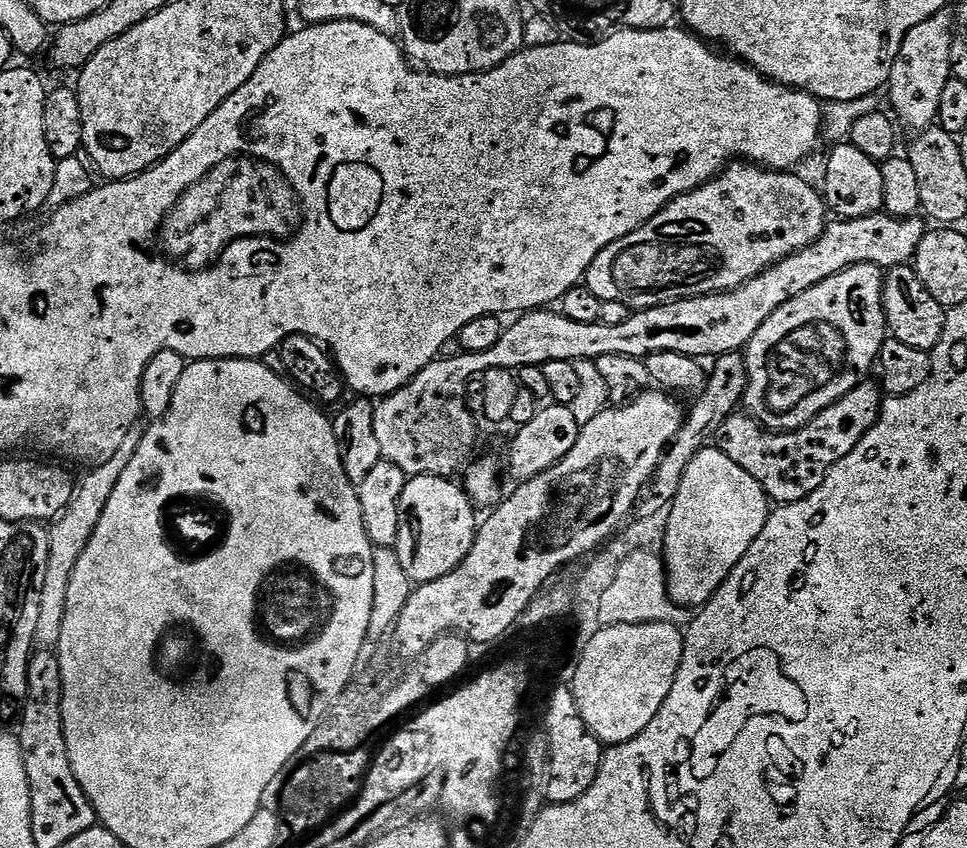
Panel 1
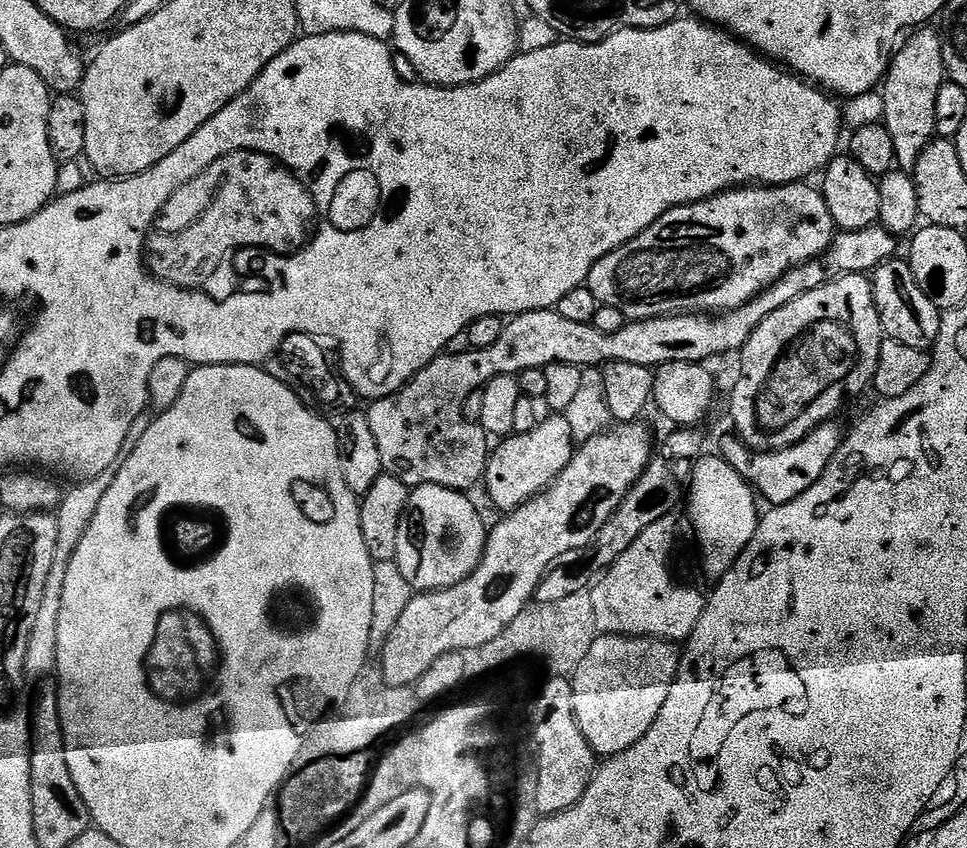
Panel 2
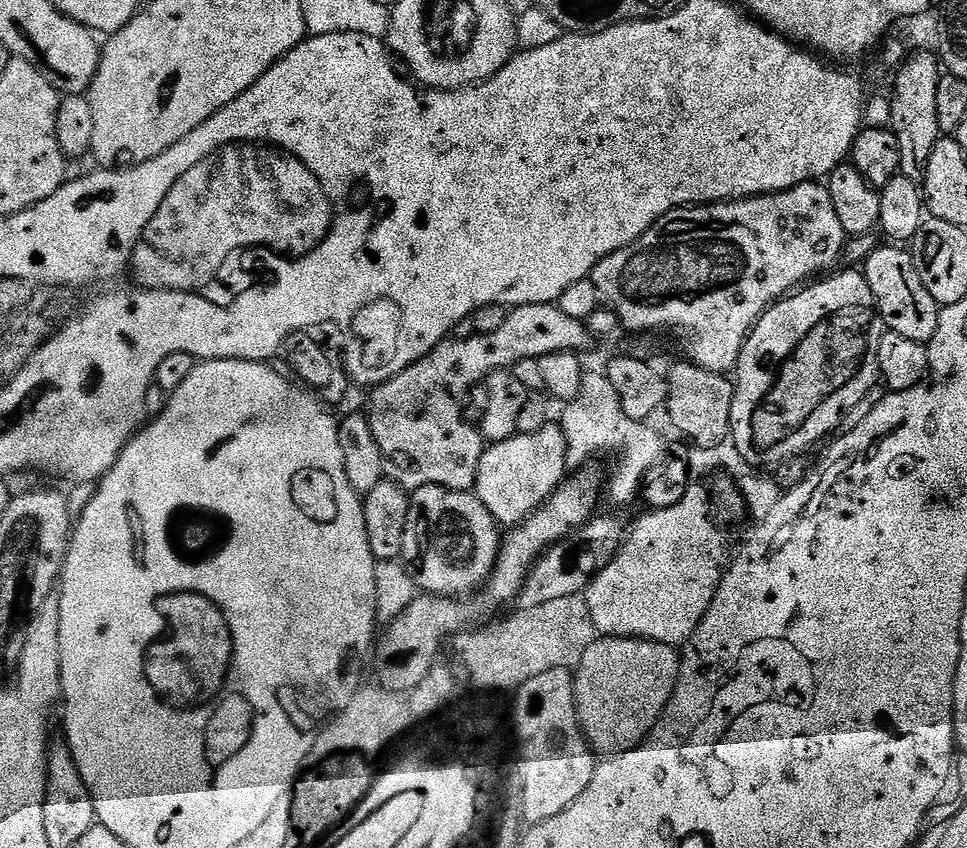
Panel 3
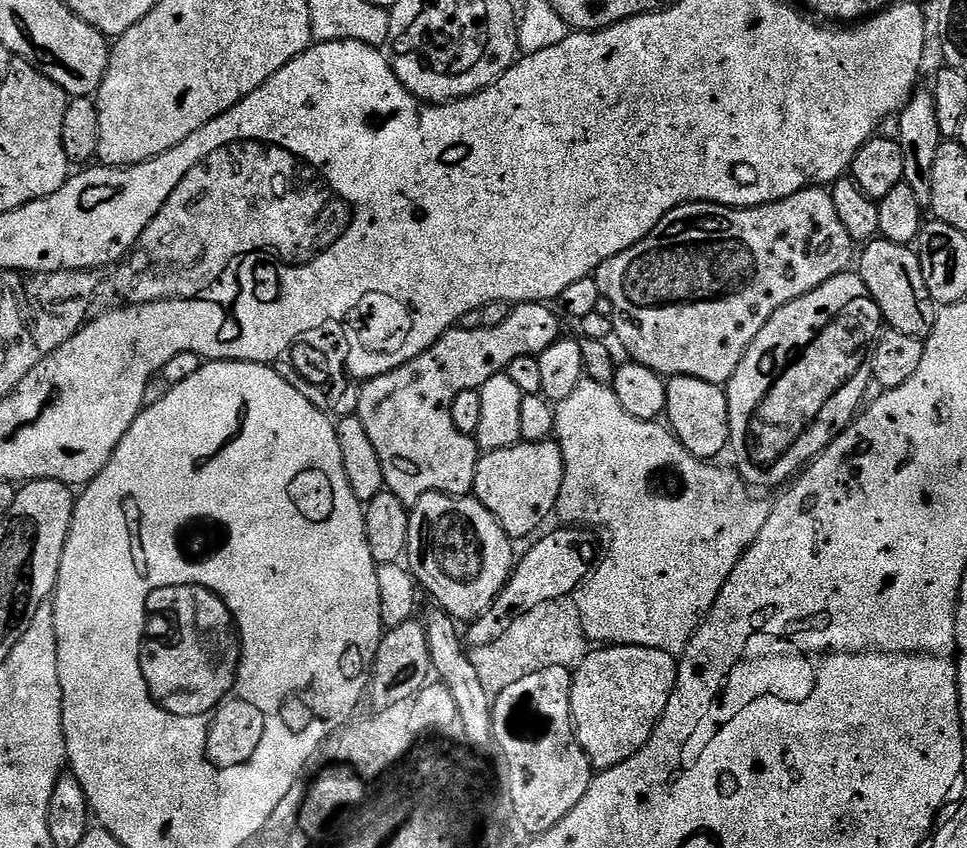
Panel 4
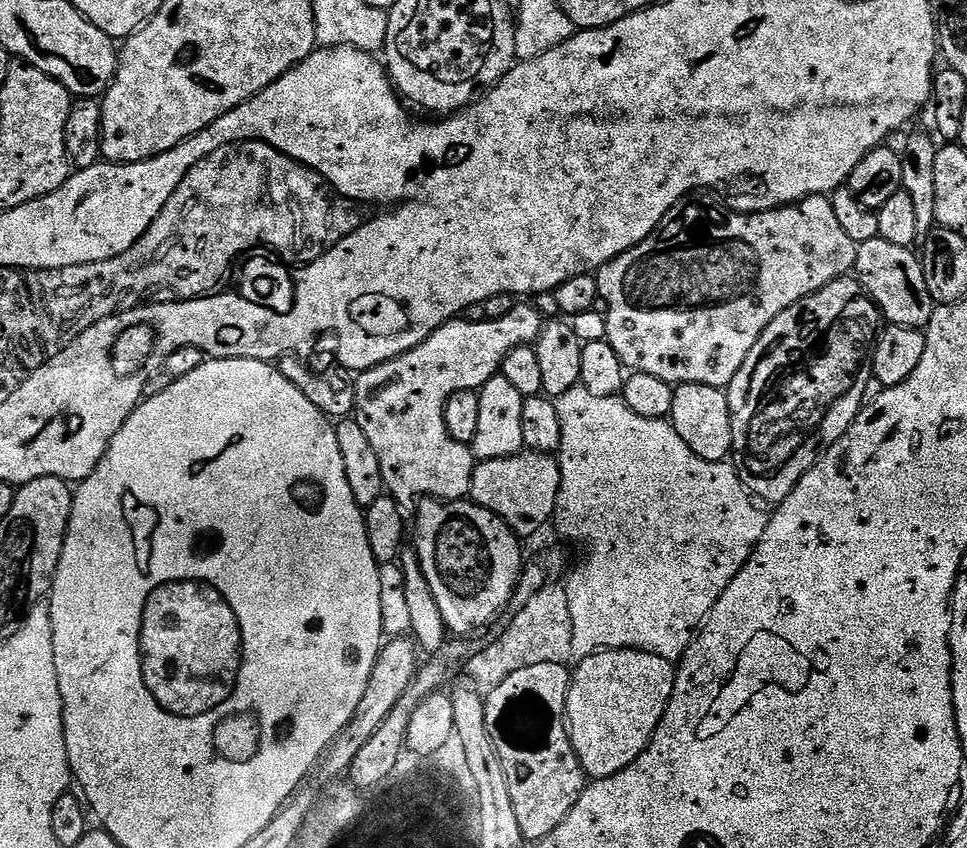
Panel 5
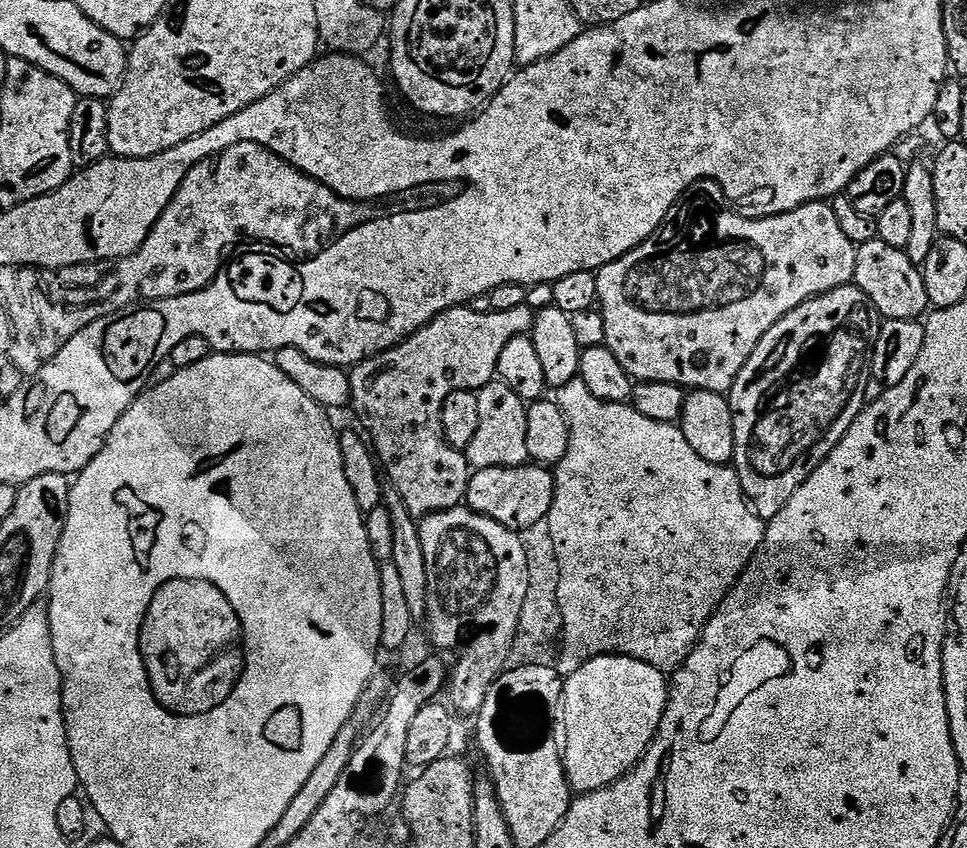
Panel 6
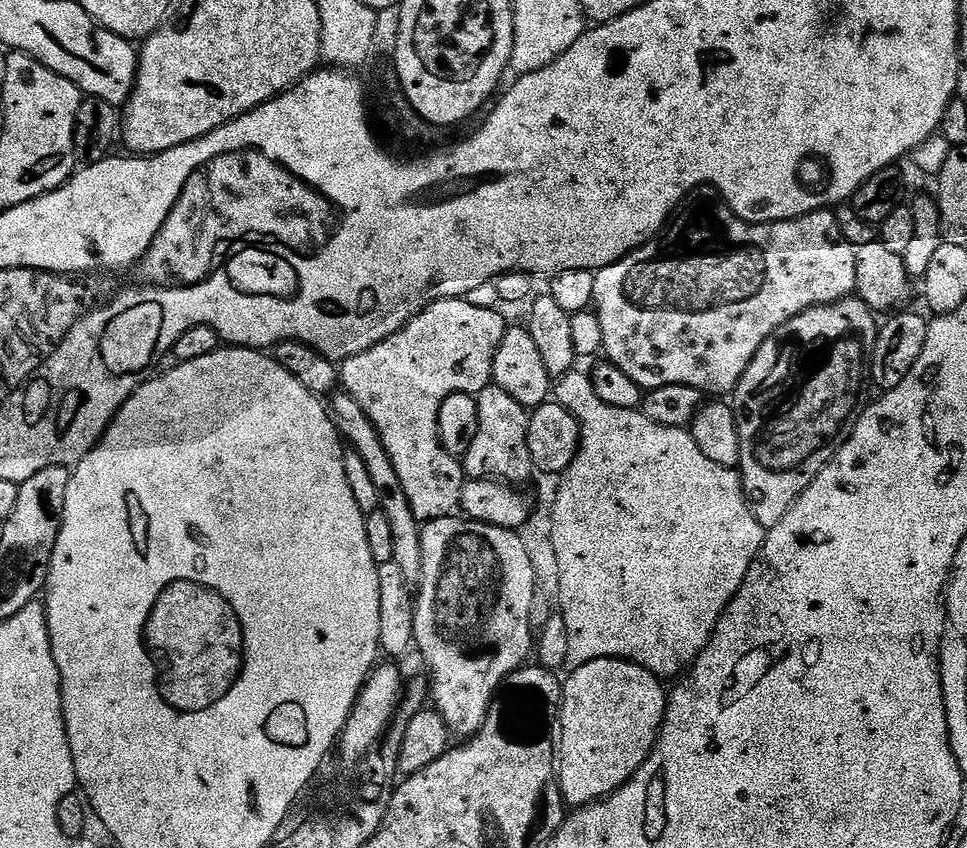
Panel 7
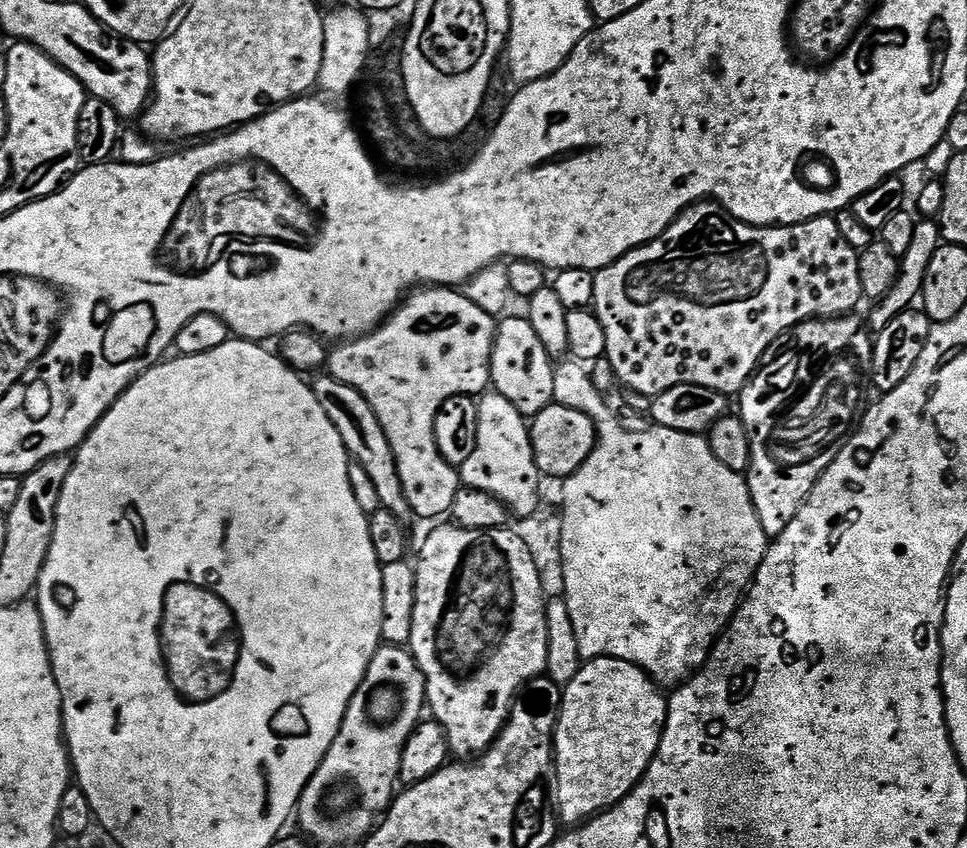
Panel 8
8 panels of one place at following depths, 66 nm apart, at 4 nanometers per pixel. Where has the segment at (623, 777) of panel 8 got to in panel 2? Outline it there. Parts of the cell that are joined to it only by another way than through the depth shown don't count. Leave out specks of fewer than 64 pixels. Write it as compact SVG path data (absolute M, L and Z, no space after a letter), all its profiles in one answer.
M597 635L596 641L590 646L590 654L582 658L582 666L578 666L578 670L570 677L576 721L597 757L617 756L630 750L630 746L634 746L644 737L646 730L654 726L658 714L662 714L662 706L666 706L666 698L676 680L680 657L677 645L664 639L651 636Z

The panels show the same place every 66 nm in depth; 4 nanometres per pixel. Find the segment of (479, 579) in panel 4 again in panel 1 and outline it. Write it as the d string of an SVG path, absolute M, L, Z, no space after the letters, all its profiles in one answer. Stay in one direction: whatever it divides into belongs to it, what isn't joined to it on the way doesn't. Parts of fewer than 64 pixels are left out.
M414 476L409 479L408 484L402 490L400 499L400 529L395 552L413 585L419 586L426 582L434 582L450 574L468 557L478 531L475 511L477 512L477 509L468 499L468 493L455 479L447 476Z

